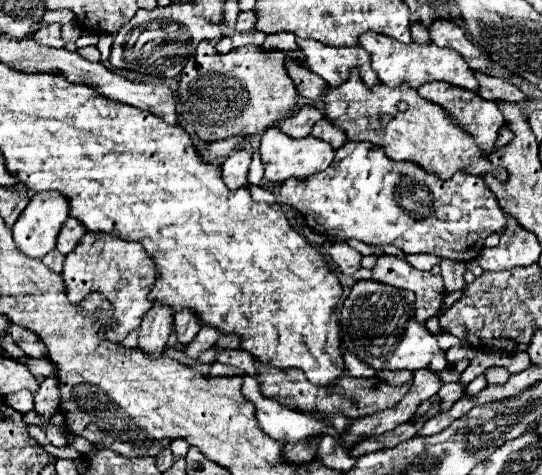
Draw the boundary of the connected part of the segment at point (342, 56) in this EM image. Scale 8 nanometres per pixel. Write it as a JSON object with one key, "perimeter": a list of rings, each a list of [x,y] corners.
{"perimeter":[[[297,38],[297,44],[299,50],[305,54],[305,64],[309,66],[309,70],[319,74],[331,86],[347,80],[353,66],[359,66],[361,78],[367,86],[379,82],[377,74],[371,70],[371,56],[361,46],[333,48],[311,38]]]}

